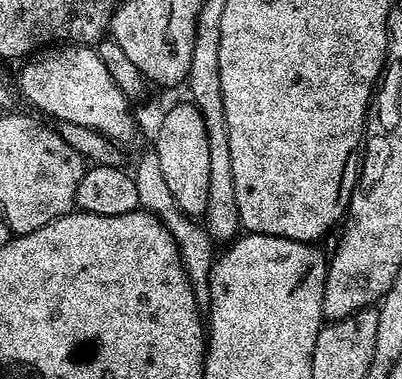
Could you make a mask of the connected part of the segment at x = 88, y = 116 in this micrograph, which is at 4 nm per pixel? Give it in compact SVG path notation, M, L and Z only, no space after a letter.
M56 44L33 53L24 64L18 90L37 106L41 115L49 114L44 116L56 118L57 123L86 124L86 128L102 132L117 144L125 144L135 136L136 118L128 107L130 99L114 84L114 76L106 72L106 64L102 64L91 45Z

